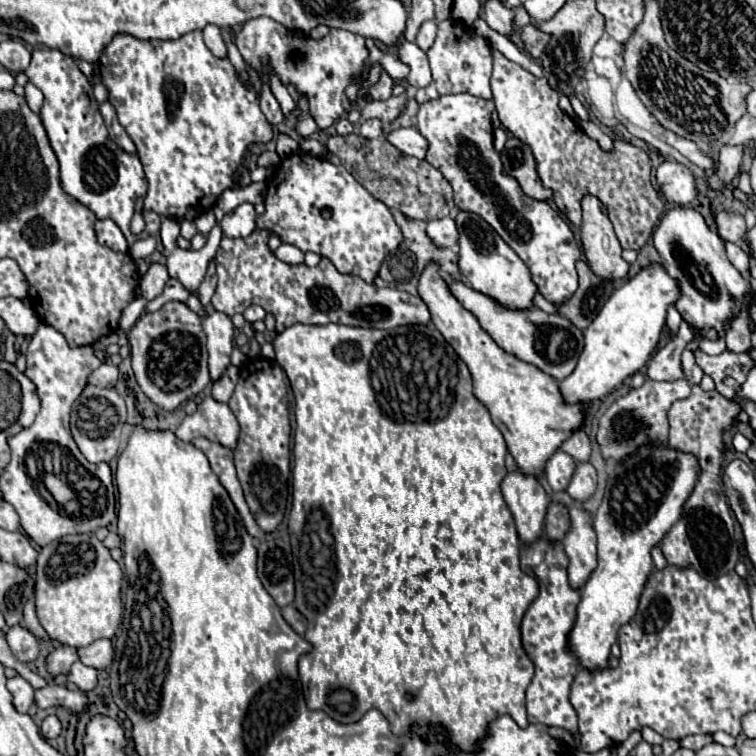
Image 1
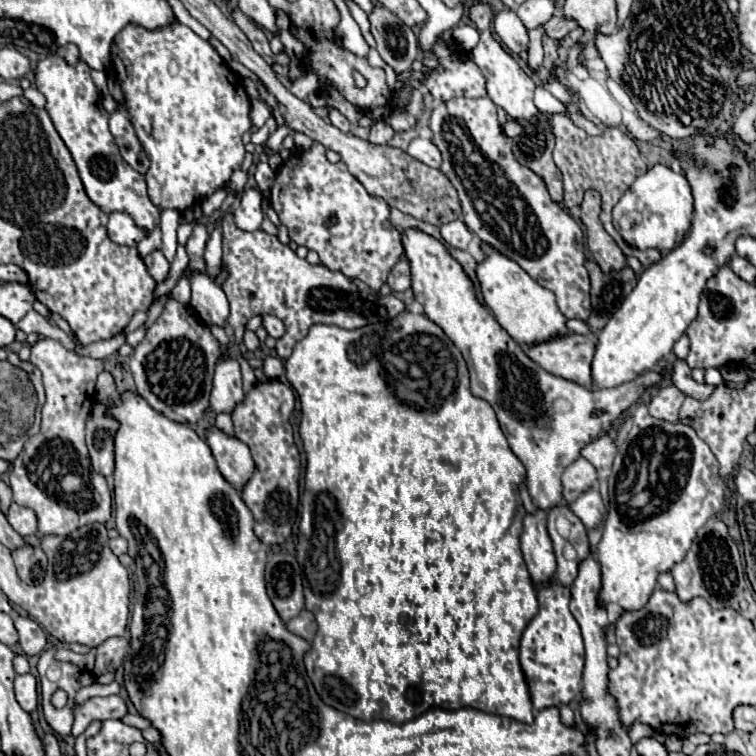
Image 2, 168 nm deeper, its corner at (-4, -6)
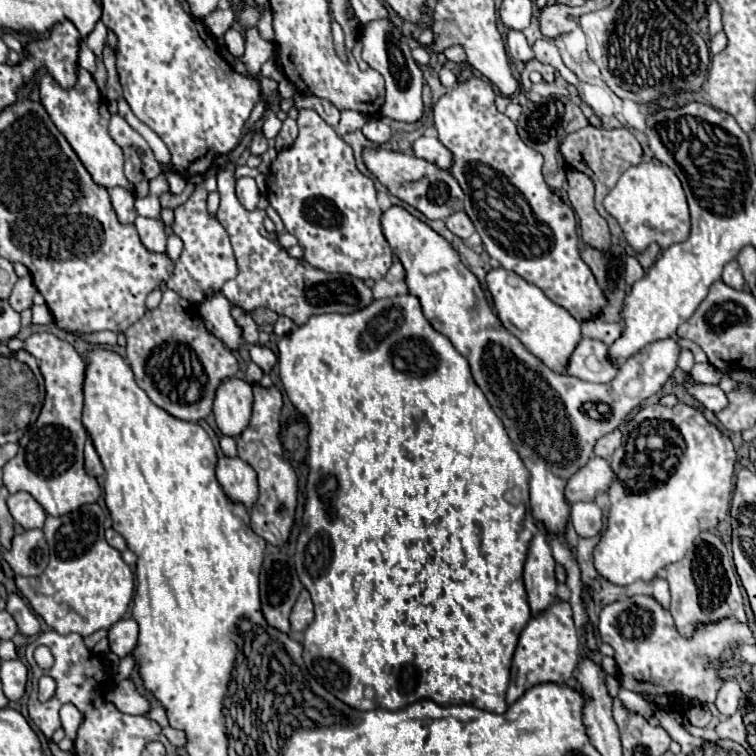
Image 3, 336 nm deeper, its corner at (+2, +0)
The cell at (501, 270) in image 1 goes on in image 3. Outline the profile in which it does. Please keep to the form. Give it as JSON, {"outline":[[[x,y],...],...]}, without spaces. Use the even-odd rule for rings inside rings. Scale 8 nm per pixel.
{"outline":[[[496,267],[486,275],[486,283],[502,325],[512,335],[516,335],[522,341],[522,345],[544,365],[548,365],[552,371],[564,373],[564,365],[568,363],[568,357],[576,347],[576,341],[580,341],[582,337],[580,323],[566,309],[552,303],[540,287],[528,283],[514,271]]]}

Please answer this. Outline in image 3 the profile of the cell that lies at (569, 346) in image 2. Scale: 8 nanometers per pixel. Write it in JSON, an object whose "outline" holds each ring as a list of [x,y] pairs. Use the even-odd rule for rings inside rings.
{"outline":[[[582,337],[568,359],[566,375],[574,375],[578,379],[592,381],[592,383],[612,381],[618,367],[608,365],[608,359],[604,357],[606,351],[608,351],[608,345],[604,345],[602,341]]]}

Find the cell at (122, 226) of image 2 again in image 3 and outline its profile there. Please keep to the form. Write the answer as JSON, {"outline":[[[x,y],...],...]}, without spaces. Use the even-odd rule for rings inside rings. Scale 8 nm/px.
{"outline":[[[110,189],[110,201],[112,201],[112,209],[118,217],[118,221],[122,225],[132,225],[138,217],[136,209],[134,209],[134,195],[128,189]]]}

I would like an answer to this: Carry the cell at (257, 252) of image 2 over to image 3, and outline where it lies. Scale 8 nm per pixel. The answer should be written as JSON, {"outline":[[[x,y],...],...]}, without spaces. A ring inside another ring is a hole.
{"outline":[[[228,161],[224,171],[218,173],[218,193],[220,193],[220,209],[216,219],[226,229],[236,263],[238,275],[224,283],[222,293],[232,305],[238,305],[246,311],[246,305],[264,305],[278,315],[286,315],[298,327],[304,325],[312,315],[320,313],[354,313],[358,309],[368,307],[374,301],[372,289],[364,285],[362,279],[346,275],[346,273],[326,273],[322,269],[312,267],[304,259],[294,259],[288,255],[284,247],[278,245],[276,233],[268,233],[262,225],[266,211],[246,211],[234,193],[234,163]]]}

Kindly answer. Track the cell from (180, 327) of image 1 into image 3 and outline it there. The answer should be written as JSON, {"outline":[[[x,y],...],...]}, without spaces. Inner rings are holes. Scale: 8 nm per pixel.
{"outline":[[[170,289],[164,291],[164,297],[154,311],[148,311],[140,321],[136,321],[122,333],[126,335],[126,355],[138,387],[142,387],[158,407],[182,421],[200,421],[208,417],[212,411],[216,385],[224,377],[234,377],[238,369],[232,351],[218,337],[208,333],[208,329],[200,321],[196,307],[190,301],[184,301],[178,293],[172,293]]]}

